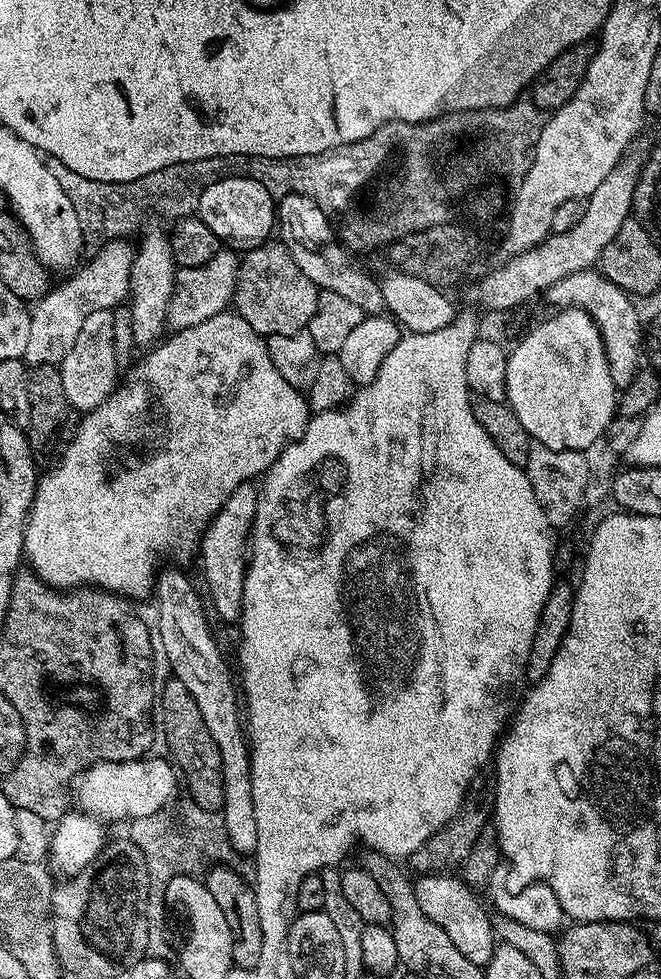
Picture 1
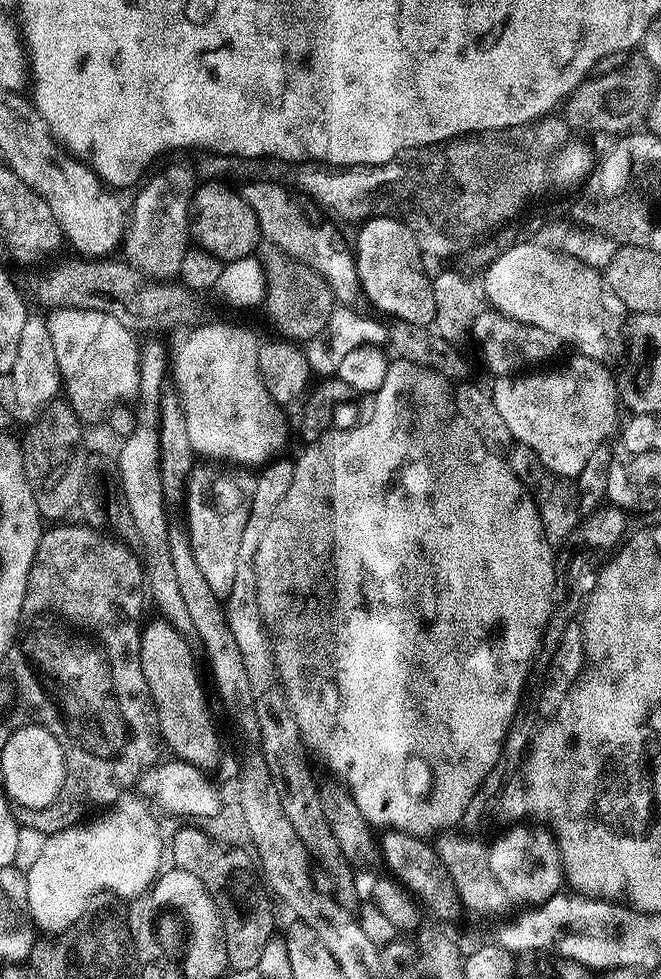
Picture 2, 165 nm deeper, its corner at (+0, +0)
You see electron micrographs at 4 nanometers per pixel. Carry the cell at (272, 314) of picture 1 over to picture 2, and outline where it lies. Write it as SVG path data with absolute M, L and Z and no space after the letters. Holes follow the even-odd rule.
M264 242L259 245L258 259L264 267L266 299L262 309L268 320L276 328L284 331L283 336L290 342L305 342L323 333L328 327L328 319L334 307L334 297L327 281L310 266L295 260L278 246Z

